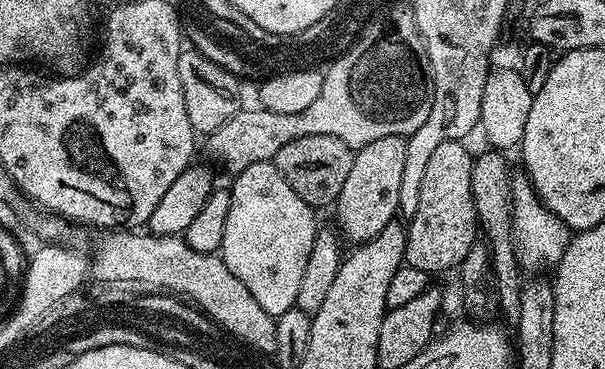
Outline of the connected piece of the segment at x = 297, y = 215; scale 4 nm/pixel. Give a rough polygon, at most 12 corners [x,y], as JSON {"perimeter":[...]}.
{"perimeter":[[273,162],[229,185],[220,255],[268,314],[296,305],[320,227]]}

